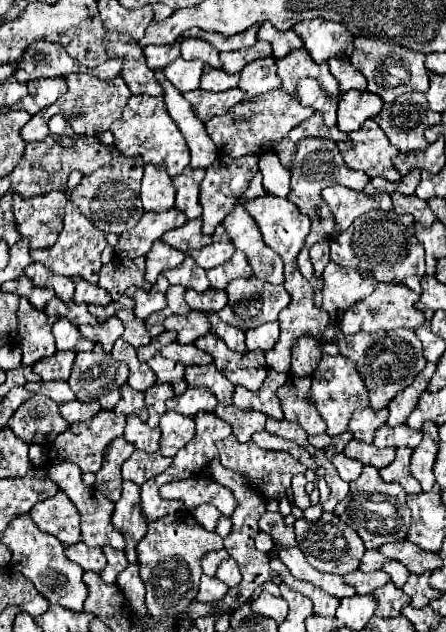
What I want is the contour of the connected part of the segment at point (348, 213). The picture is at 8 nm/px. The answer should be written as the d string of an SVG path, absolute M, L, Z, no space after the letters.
M331 185L323 189L321 195L333 213L337 231L345 231L353 223L353 219L361 217L371 209L391 209L391 197L385 191L365 195L363 191L353 191L343 185Z

